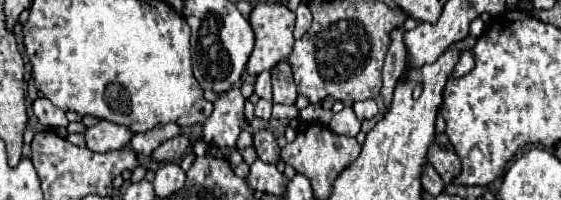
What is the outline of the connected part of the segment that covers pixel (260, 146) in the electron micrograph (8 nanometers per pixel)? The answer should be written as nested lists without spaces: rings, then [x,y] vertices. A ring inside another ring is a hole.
[[[258,130],[254,134],[254,148],[258,152],[258,158],[268,164],[276,164],[280,160],[280,148],[276,144],[274,134],[268,130]]]

